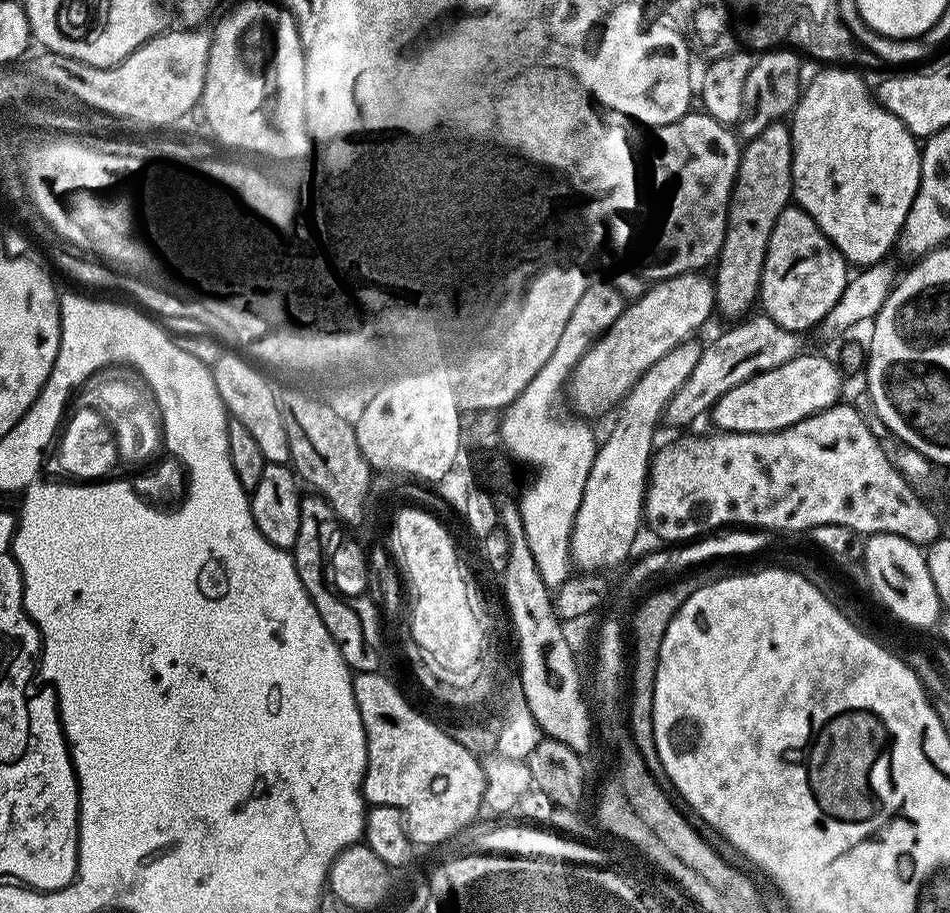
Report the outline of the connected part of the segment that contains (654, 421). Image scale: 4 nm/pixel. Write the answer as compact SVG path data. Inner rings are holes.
M696 342L679 344L670 354L666 354L650 370L642 374L642 378L624 397L615 413L616 422L605 440L596 451L595 462L587 475L586 487L579 503L578 514L575 515L571 532L571 556L573 563L584 572L603 572L622 563L630 554L644 520L648 477L651 471L651 459L654 455L654 434L656 427L661 427L664 408L674 398L674 394L687 382L690 374L694 374L694 366L698 366L701 345Z

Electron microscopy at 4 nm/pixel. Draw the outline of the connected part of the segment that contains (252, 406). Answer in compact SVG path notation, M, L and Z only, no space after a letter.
M228 351L221 354L218 362L211 365L214 386L218 386L218 394L222 398L224 408L228 412L229 417L242 422L242 426L246 426L246 431L254 437L258 447L262 449L264 461L269 464L288 464L292 459L290 454L290 438L286 438L277 389L272 389L271 382L255 368L257 365L251 359L245 359L243 360L242 357L235 356L234 353Z

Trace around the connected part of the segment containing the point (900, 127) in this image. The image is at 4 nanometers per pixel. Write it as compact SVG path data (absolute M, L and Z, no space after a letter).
M828 66L823 69L812 81L803 85L800 93L800 101L797 102L795 110L790 117L790 131L792 133L792 194L795 203L806 214L814 218L814 222L830 238L830 242L837 248L844 259L852 266L867 266L878 264L885 259L888 251L897 247L900 239L900 231L904 229L904 223L908 217L908 211L912 209L912 203L920 189L920 153L921 145L917 137L899 120L890 110L884 108L879 99L868 89L868 84L863 80L859 71L848 66Z

